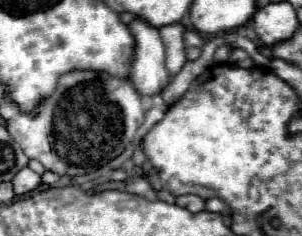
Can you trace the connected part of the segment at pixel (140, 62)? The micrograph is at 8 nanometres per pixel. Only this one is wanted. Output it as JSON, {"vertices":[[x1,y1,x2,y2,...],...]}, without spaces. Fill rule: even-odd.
{"vertices":[[143,20,129,24,135,36,135,58,131,68,131,84,139,94,159,94,169,84,169,72,165,68,165,46,159,30]]}

